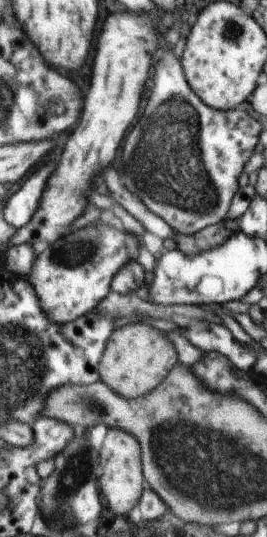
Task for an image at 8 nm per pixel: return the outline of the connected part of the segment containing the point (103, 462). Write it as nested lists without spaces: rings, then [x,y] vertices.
[[[119,428],[107,429],[103,439],[100,454],[100,492],[108,503],[108,509],[117,516],[127,515],[127,512],[140,500],[143,490],[143,477],[141,476],[142,464],[139,462],[139,446],[137,440]]]

